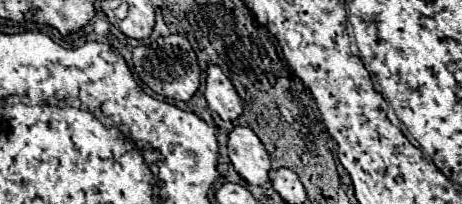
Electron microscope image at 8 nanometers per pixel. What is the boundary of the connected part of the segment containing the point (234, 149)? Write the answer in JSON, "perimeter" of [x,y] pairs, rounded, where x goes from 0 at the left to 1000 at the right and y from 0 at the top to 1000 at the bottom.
{"perimeter":[[[511,623],[494,662],[494,770],[511,848],[541,907],[571,907],[584,838],[584,760],[537,623]]]}

